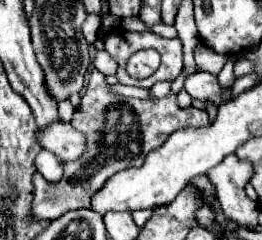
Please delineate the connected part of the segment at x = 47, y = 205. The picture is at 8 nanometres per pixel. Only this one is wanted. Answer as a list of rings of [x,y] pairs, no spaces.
[[[93,69],[81,105],[71,119],[71,125],[85,135],[85,153],[77,161],[63,163],[63,179],[59,179],[59,183],[47,183],[43,175],[35,173],[33,215],[37,219],[55,219],[67,211],[87,207],[91,195],[103,187],[107,177],[117,171],[141,165],[145,155],[159,147],[173,131],[208,124],[209,116],[206,112],[195,107],[181,109],[177,105],[177,93],[173,91],[161,99],[121,97],[111,91],[105,75]]]

